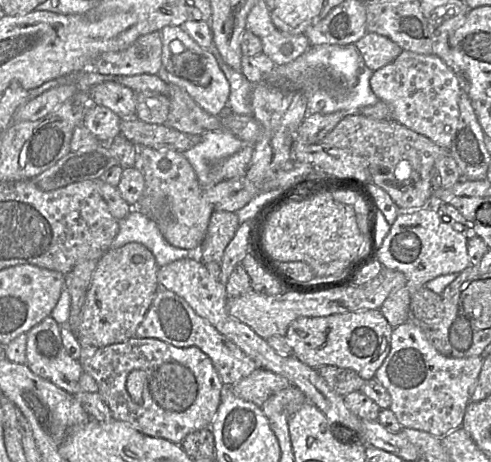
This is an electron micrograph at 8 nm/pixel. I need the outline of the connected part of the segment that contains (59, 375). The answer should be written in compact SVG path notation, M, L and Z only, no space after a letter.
M49 315L27 331L26 364L34 374L75 395L82 391L79 379L84 370L81 362L71 358L65 350L60 329L61 325Z

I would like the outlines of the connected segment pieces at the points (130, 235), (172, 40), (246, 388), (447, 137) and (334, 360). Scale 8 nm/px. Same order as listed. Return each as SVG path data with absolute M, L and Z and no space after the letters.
M133 207L130 213L119 221L119 231L110 249L119 248L130 242L146 246L154 255L159 267L183 258L195 257L197 251L190 251L171 245L161 233L158 224Z
M165 26L162 35L162 67L159 76L168 85L184 89L193 100L207 113L220 116L227 107L230 83L221 70L211 49L200 47L182 26Z
M258 367L255 369L252 373L250 373L248 376L241 379L239 382L233 384L233 385L225 385L225 386L231 386L232 391L240 398L253 402L257 404L258 406L262 406L262 404L268 399L269 396L274 394L275 392L284 389L288 386L292 385L290 381L273 372L268 369Z
M402 51L393 62L373 72L370 78L370 87L379 100L389 105L393 119L416 133L426 136L442 148L450 148L460 117L459 97L463 82L439 56Z
M372 309L324 317L300 317L289 325L284 337L293 355L309 367L338 366L370 380L390 352L393 329L380 309Z

